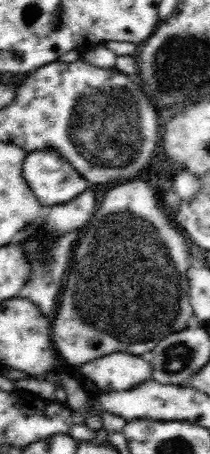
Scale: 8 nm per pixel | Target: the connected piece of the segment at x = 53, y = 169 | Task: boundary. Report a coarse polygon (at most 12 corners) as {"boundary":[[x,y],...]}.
{"boundary":[[53,148],[28,152],[24,177],[44,208],[91,188]]}

